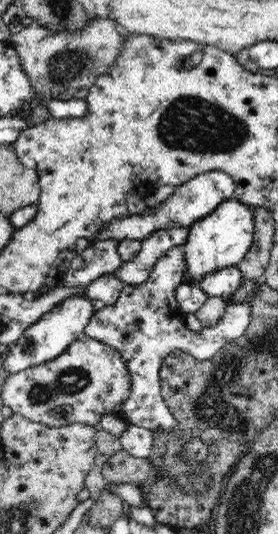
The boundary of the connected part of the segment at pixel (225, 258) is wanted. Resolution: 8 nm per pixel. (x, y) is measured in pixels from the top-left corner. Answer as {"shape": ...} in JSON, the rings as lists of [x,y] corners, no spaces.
{"shape":[[[233,196],[228,201],[219,205],[211,214],[202,218],[195,224],[189,227],[187,244],[184,244],[185,253],[185,266],[189,268],[189,274],[191,278],[199,280],[204,274],[221,270],[226,266],[236,266],[239,264],[247,250],[249,250],[251,244],[253,244],[253,238],[255,238],[255,229],[253,226],[253,206],[246,205],[237,200],[237,197]]]}

